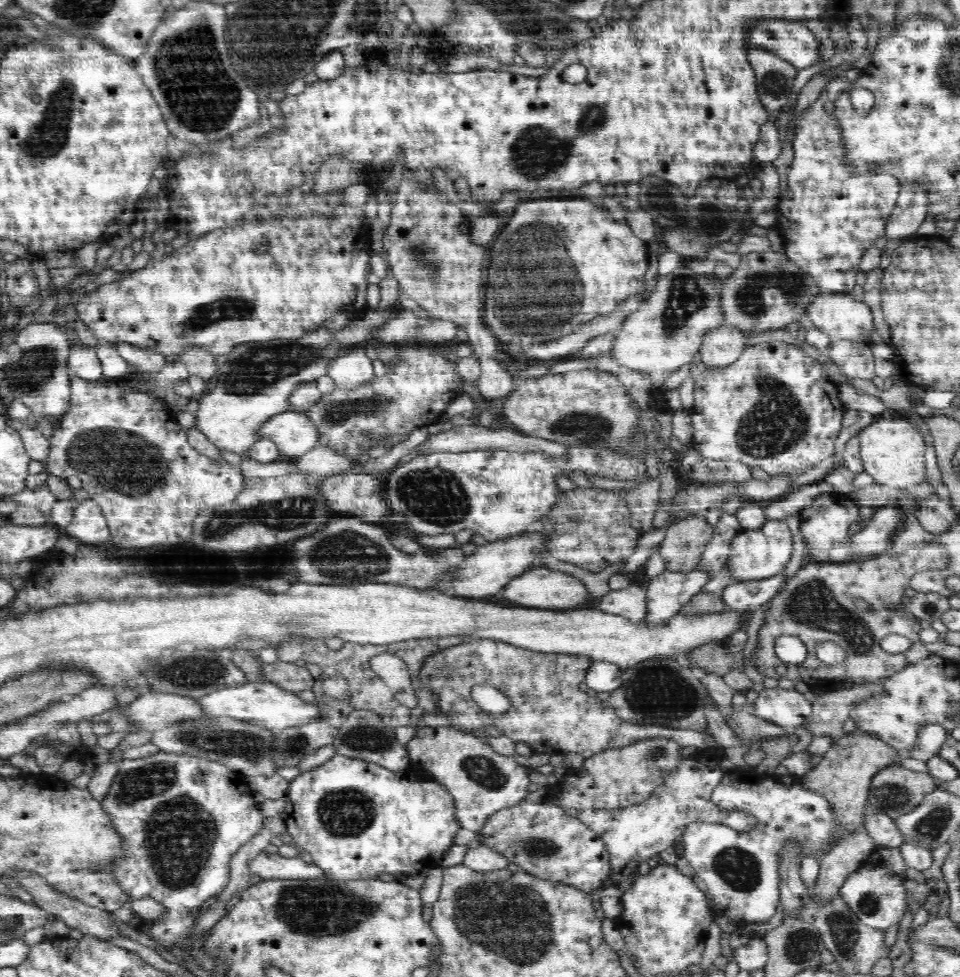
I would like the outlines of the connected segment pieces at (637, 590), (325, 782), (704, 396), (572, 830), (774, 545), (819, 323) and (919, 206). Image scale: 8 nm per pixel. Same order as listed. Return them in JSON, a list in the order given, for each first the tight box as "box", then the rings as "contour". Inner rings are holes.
[{"box":[598,583,647,623],"contour":[[[632,583],[622,590],[611,590],[599,600],[598,609],[608,614],[619,614],[640,623],[647,613],[646,589]]]},{"box":[284,754,461,882],"contour":[[[335,754],[321,766],[316,766],[314,769],[300,774],[289,782],[290,792],[286,797],[287,806],[284,810],[287,832],[292,835],[298,847],[310,854],[312,863],[318,866],[330,880],[349,882],[352,880],[395,878],[399,874],[410,873],[417,870],[417,868],[438,867],[446,852],[454,844],[454,836],[456,836],[456,832],[460,830],[461,826],[456,818],[454,798],[444,785],[431,781],[431,779],[432,775],[429,772],[424,773],[424,769],[418,765],[411,764],[405,771],[394,772],[373,763]]]},{"box":[686,340,848,477],"contour":[[[776,340],[758,343],[757,345],[748,345],[741,352],[740,356],[727,367],[712,366],[706,368],[695,380],[694,404],[686,410],[690,413],[692,424],[696,428],[693,436],[693,446],[697,447],[698,452],[706,458],[740,461],[752,468],[761,468],[771,476],[789,474],[789,476],[796,477],[799,474],[804,474],[810,466],[816,466],[822,460],[834,456],[834,440],[838,438],[838,434],[842,430],[843,414],[848,409],[840,401],[837,386],[824,378],[822,373],[822,364],[809,356],[805,356],[804,351],[800,347]]]},{"box":[476,801,612,893],"contour":[[[523,801],[498,810],[486,819],[476,836],[480,838],[480,845],[497,850],[507,858],[508,863],[518,865],[522,871],[538,879],[574,886],[582,892],[591,893],[603,888],[610,878],[612,867],[605,842],[576,814],[551,803]]]},{"box":[725,520,793,582],"contour":[[[767,520],[758,530],[743,530],[734,536],[730,556],[725,563],[732,582],[762,580],[782,573],[784,565],[790,560],[793,542],[792,531],[783,520]]]},{"box":[806,293,875,342],"contour":[[[823,293],[807,306],[806,323],[824,330],[833,341],[851,340],[867,342],[875,329],[871,308],[863,302],[856,302],[853,294]]]},{"box":[885,182,927,242],"contour":[[[911,182],[900,186],[897,206],[885,224],[885,235],[889,241],[900,242],[909,235],[916,237],[916,230],[927,215],[926,200],[926,189],[923,186],[915,186]]]}]

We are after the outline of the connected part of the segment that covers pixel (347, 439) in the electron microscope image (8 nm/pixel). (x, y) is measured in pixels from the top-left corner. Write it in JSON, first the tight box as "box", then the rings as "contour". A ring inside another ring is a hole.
{"box":[303,342,463,458],"contour":[[[415,342],[396,345],[397,361],[387,365],[383,376],[374,377],[356,390],[336,389],[303,411],[317,426],[318,444],[329,446],[335,452],[345,452],[349,458],[358,458],[362,448],[382,446],[386,436],[397,434],[401,442],[406,442],[412,430],[441,421],[446,406],[462,391],[463,380],[456,367],[450,366],[440,352],[434,354],[430,350],[432,346]]]}

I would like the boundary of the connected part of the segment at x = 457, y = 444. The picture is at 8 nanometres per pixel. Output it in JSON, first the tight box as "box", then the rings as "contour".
{"box":[418,424,566,458],"contour":[[[480,424],[456,426],[449,431],[441,431],[436,435],[429,435],[427,440],[420,444],[418,449],[421,454],[433,452],[470,452],[470,450],[507,450],[508,452],[517,452],[518,454],[526,454],[526,452],[545,452],[551,458],[566,458],[566,447],[558,442],[550,442],[542,438],[534,438],[520,433],[514,428],[491,428],[484,427]]]}

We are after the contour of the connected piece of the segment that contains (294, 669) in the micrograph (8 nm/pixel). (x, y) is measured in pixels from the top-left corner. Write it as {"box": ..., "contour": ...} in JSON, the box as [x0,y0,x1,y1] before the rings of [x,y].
{"box":[262,660,315,692],"contour":[[[277,660],[275,663],[262,663],[262,672],[266,674],[266,680],[282,687],[290,692],[310,690],[314,686],[315,678],[303,663],[293,663]]]}

